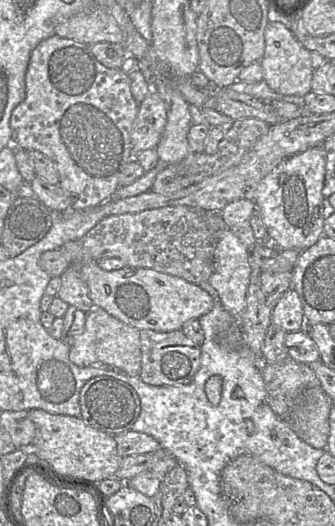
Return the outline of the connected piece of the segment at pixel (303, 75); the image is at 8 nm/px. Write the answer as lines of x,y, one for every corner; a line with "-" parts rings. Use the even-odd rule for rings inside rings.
270,21
265,28
265,51
260,64
263,78
268,86
281,95
304,97
312,88
314,69
311,65
311,54
291,31
287,21

